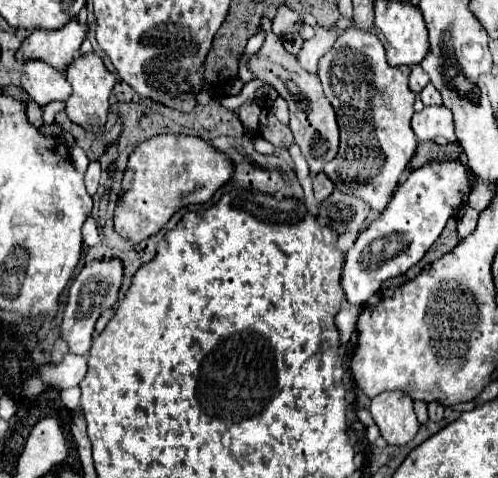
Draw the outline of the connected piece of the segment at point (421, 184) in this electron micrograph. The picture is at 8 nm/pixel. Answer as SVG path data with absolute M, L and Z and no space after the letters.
M430 160L398 184L388 208L356 240L346 254L342 288L354 306L362 306L378 292L386 278L402 276L442 234L450 216L468 204L468 168L460 160Z

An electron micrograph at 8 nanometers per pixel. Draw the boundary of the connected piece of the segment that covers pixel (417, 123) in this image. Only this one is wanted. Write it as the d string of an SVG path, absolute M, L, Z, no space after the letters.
M428 106L422 112L414 114L412 116L412 130L420 142L434 140L436 136L444 136L450 142L456 140L452 112L446 110L446 106Z

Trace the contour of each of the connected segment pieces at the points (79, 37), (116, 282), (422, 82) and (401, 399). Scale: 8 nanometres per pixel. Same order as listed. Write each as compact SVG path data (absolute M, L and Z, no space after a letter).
M76 20L68 22L64 30L56 30L56 34L30 34L16 50L16 60L42 60L52 68L64 72L66 66L78 56L78 48L84 42L86 32L88 26L82 26Z
M108 258L108 260L92 260L88 262L82 272L76 276L76 280L70 286L68 304L64 310L64 322L62 322L62 338L68 342L70 352L74 354L88 354L92 344L92 332L94 324L100 318L100 314L108 308L112 308L118 300L118 290L122 286L124 276L124 264L120 258Z
M416 66L416 68L412 70L412 74L410 74L410 90L412 90L414 94L420 94L422 88L424 88L428 82L430 82L430 80L428 80L428 74L426 74L420 66Z
M390 390L374 396L370 412L388 444L408 444L418 432L420 424L414 414L412 398L402 390Z

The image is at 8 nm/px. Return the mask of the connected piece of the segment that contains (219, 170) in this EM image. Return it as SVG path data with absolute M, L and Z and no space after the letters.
M160 134L144 140L128 158L122 180L122 196L114 216L116 232L136 244L142 242L144 238L156 234L180 208L200 204L200 194L202 202L208 202L220 186L232 180L232 172L232 160L198 136Z

